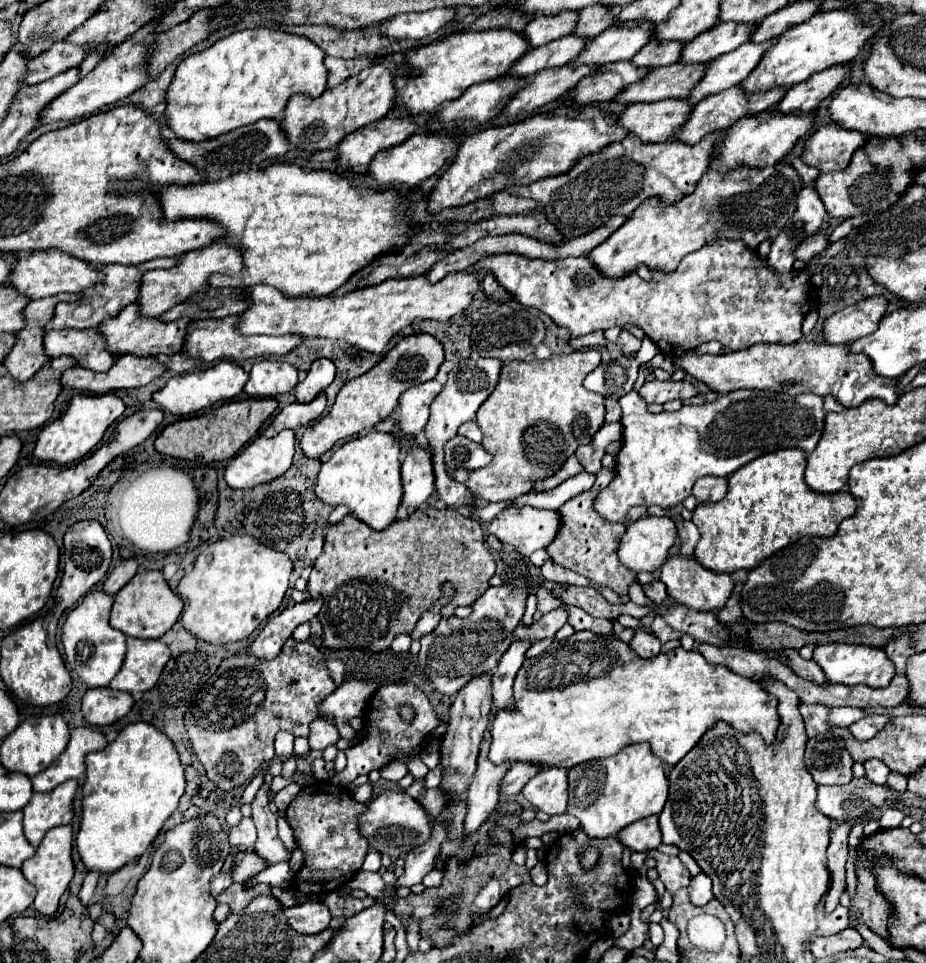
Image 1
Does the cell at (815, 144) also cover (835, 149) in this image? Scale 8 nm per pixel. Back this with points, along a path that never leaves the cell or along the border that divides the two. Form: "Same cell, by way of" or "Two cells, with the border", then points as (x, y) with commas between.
Same cell, by way of (820, 155)

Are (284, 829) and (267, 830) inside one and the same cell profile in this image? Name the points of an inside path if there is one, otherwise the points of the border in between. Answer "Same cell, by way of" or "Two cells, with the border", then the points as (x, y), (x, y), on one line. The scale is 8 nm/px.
Two cells, with the border (278, 816), (279, 838), (281, 838), (289, 853), (292, 854)

